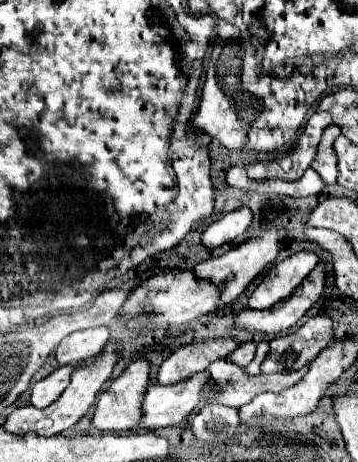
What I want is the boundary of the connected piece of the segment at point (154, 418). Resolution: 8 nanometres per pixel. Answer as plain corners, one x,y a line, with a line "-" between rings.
194,374
176,386
150,384
142,400
142,418
138,428
156,430
164,426
178,426
196,408
208,378
208,374

